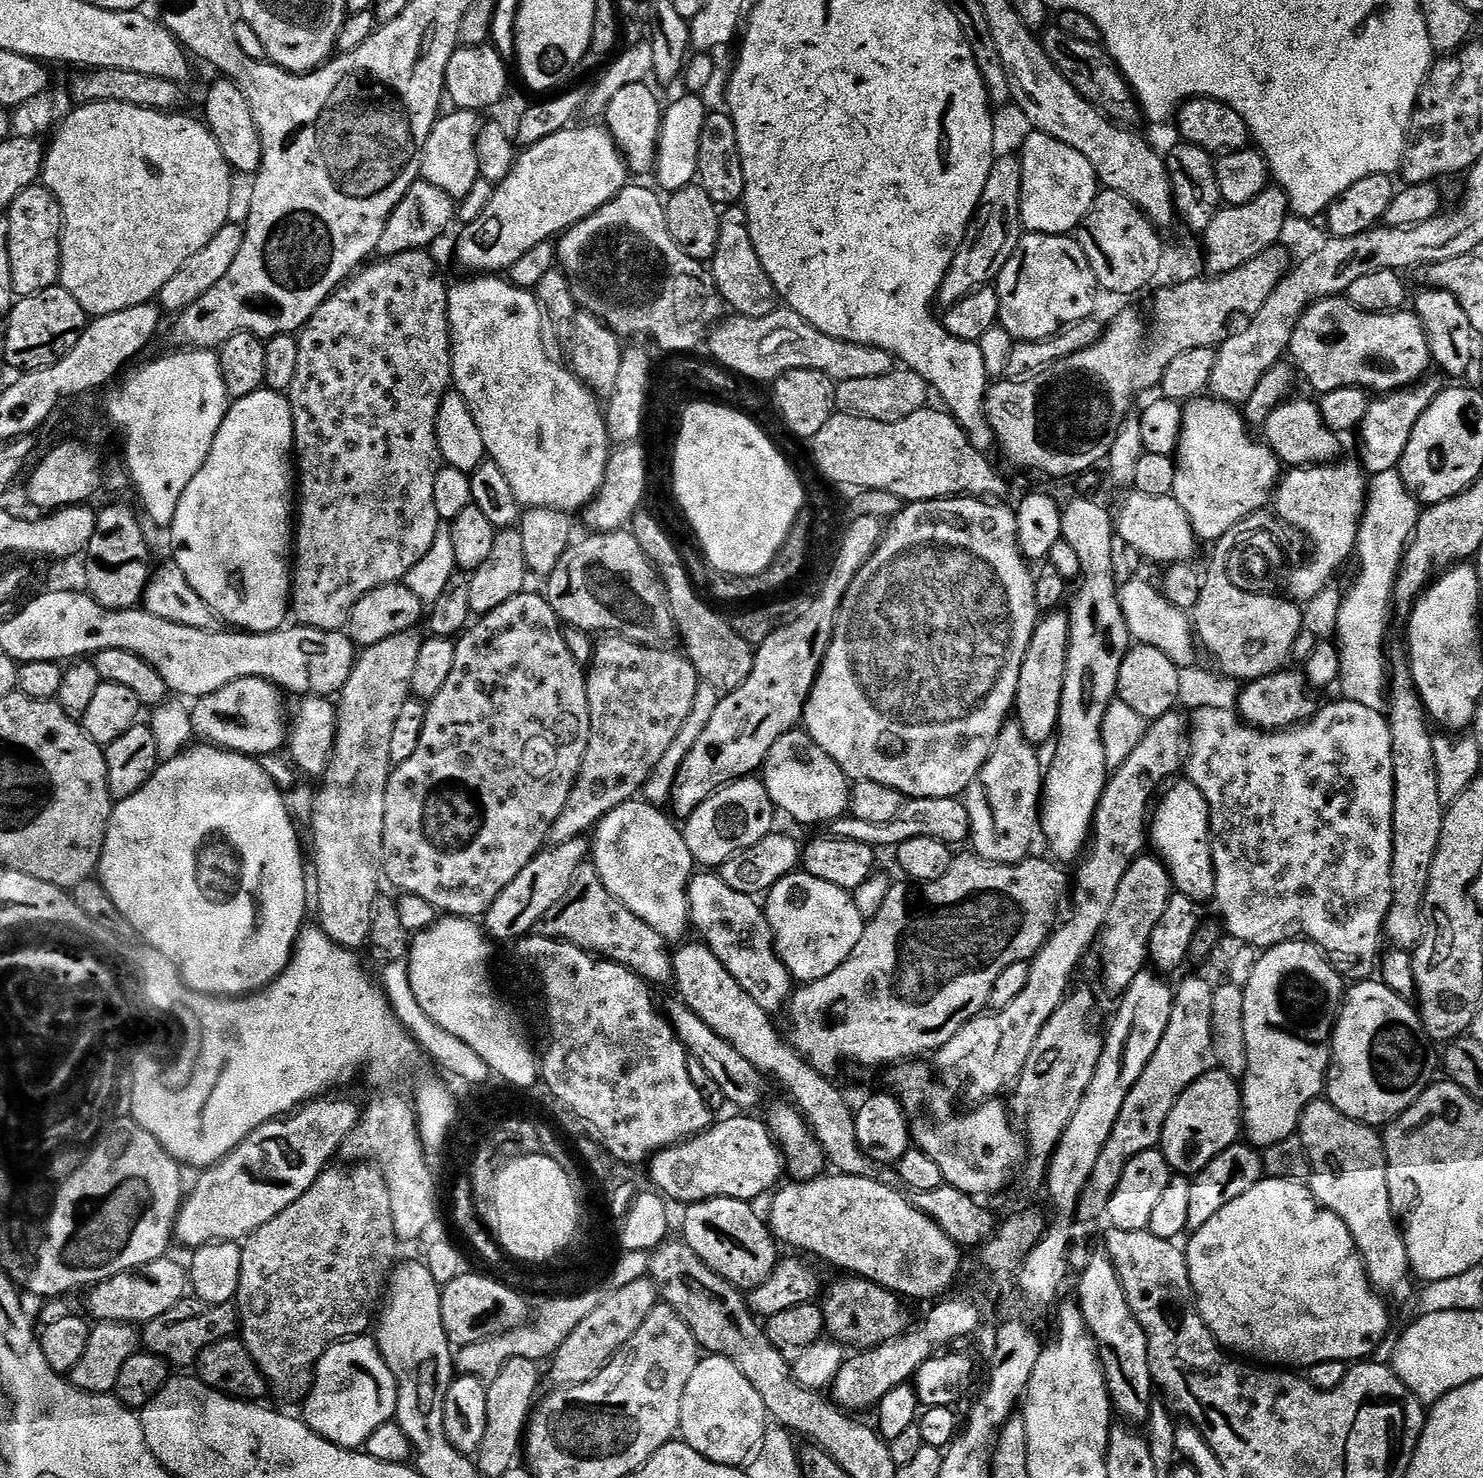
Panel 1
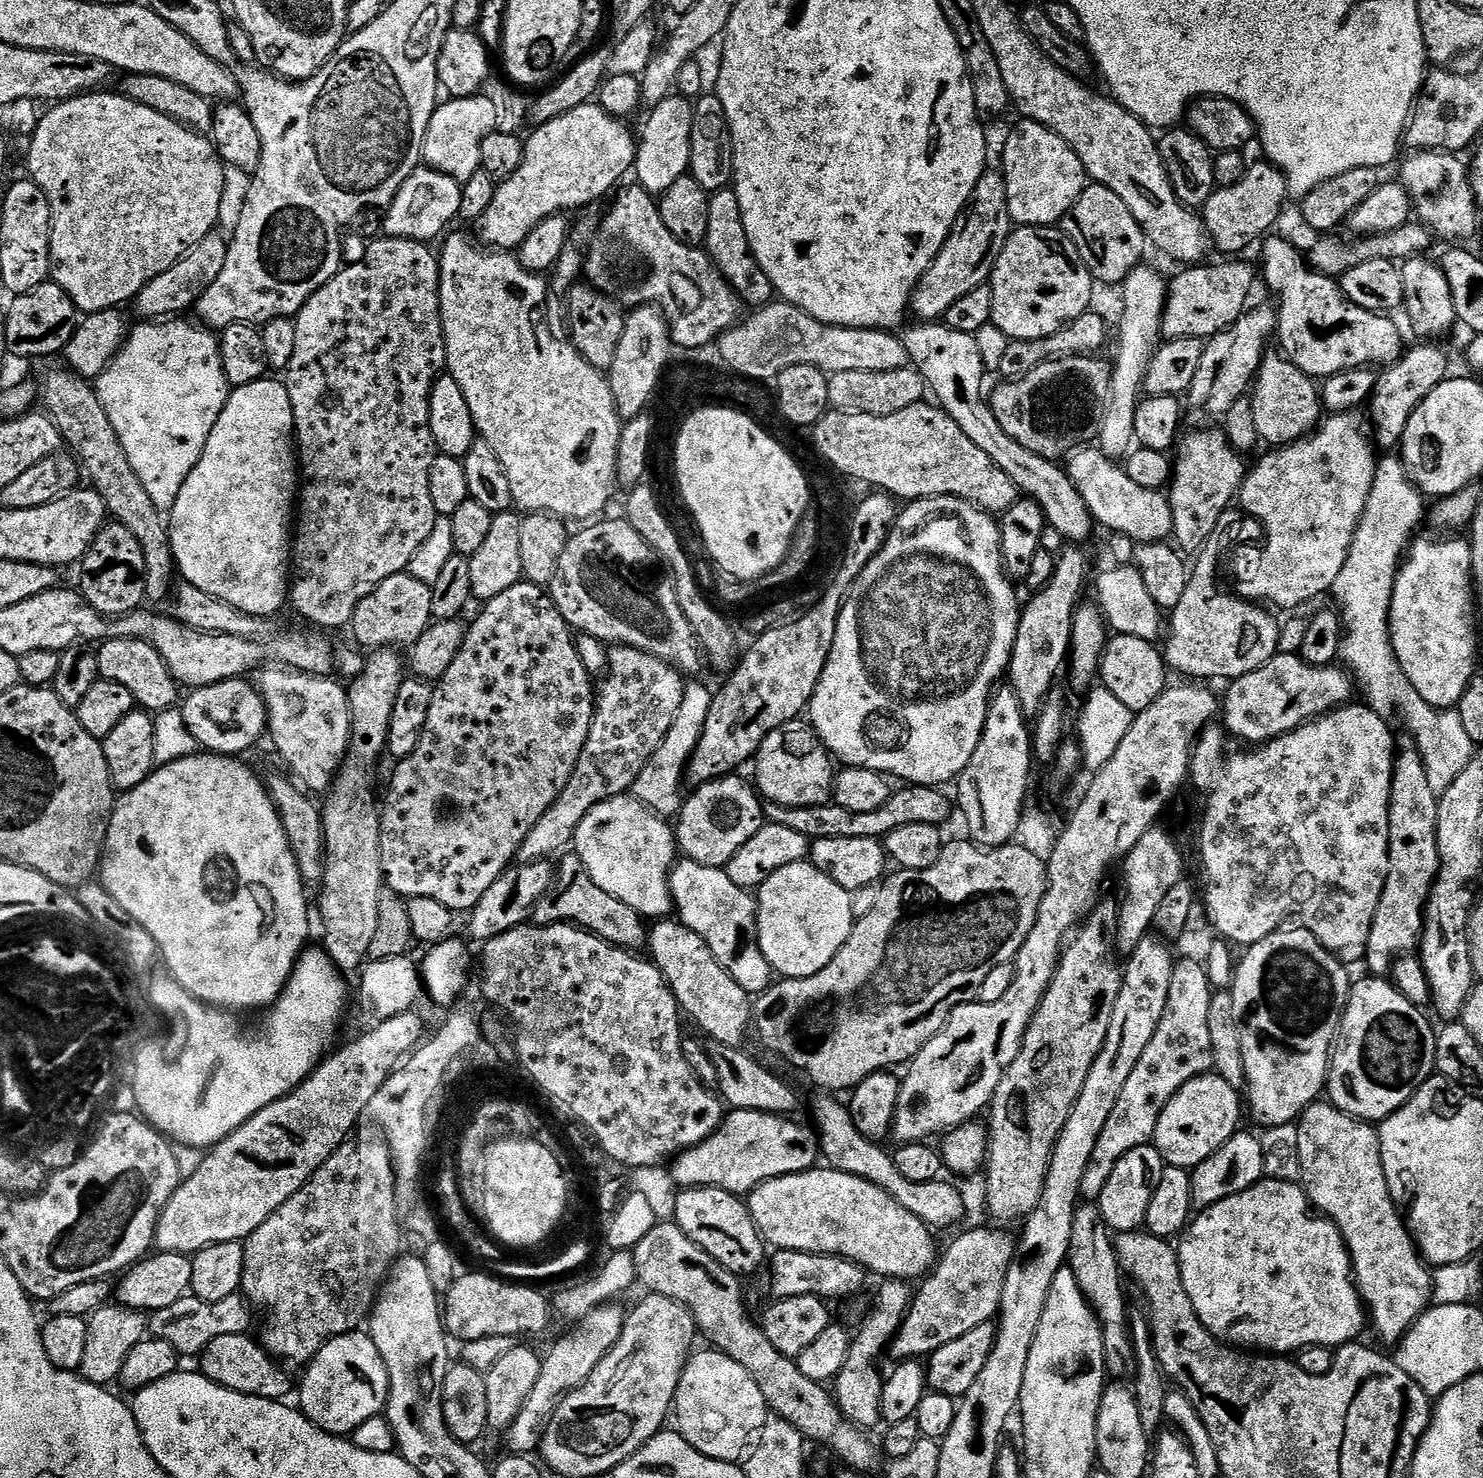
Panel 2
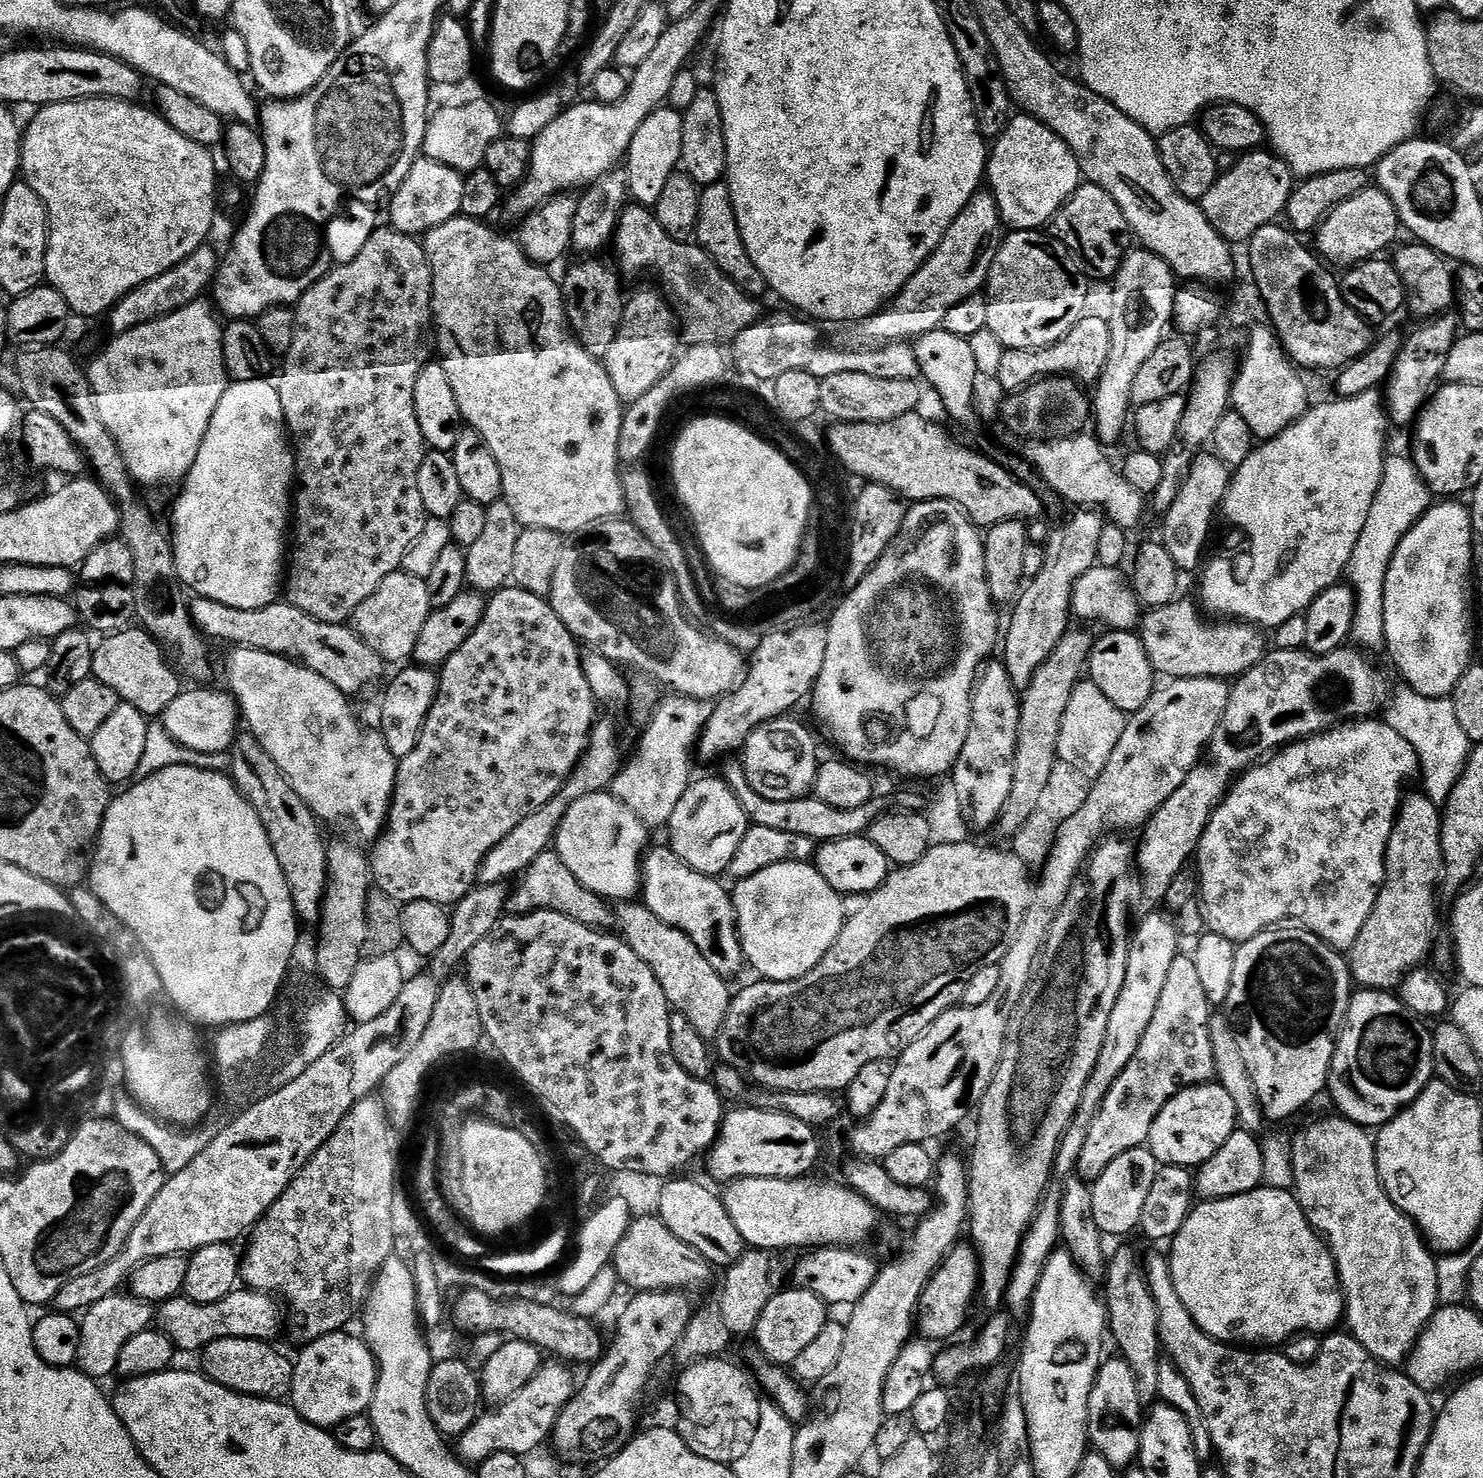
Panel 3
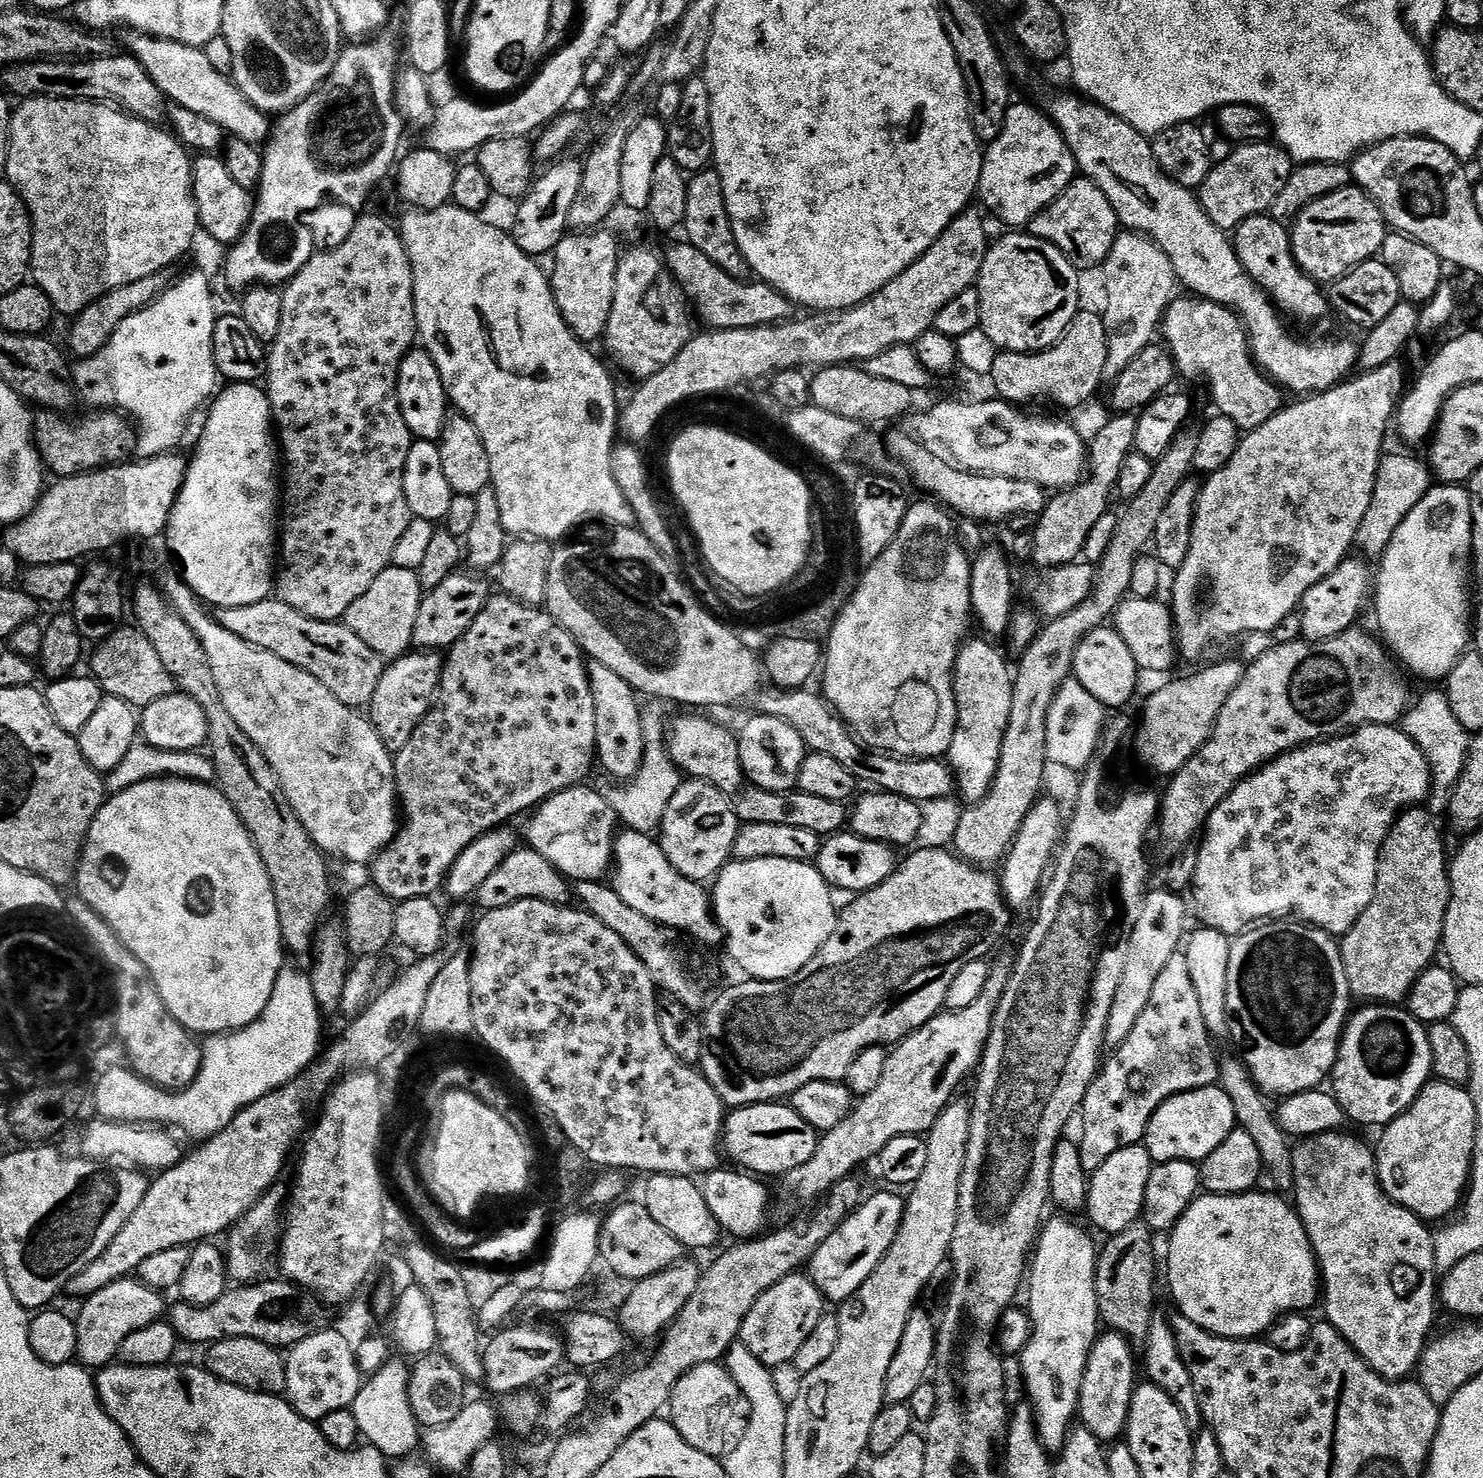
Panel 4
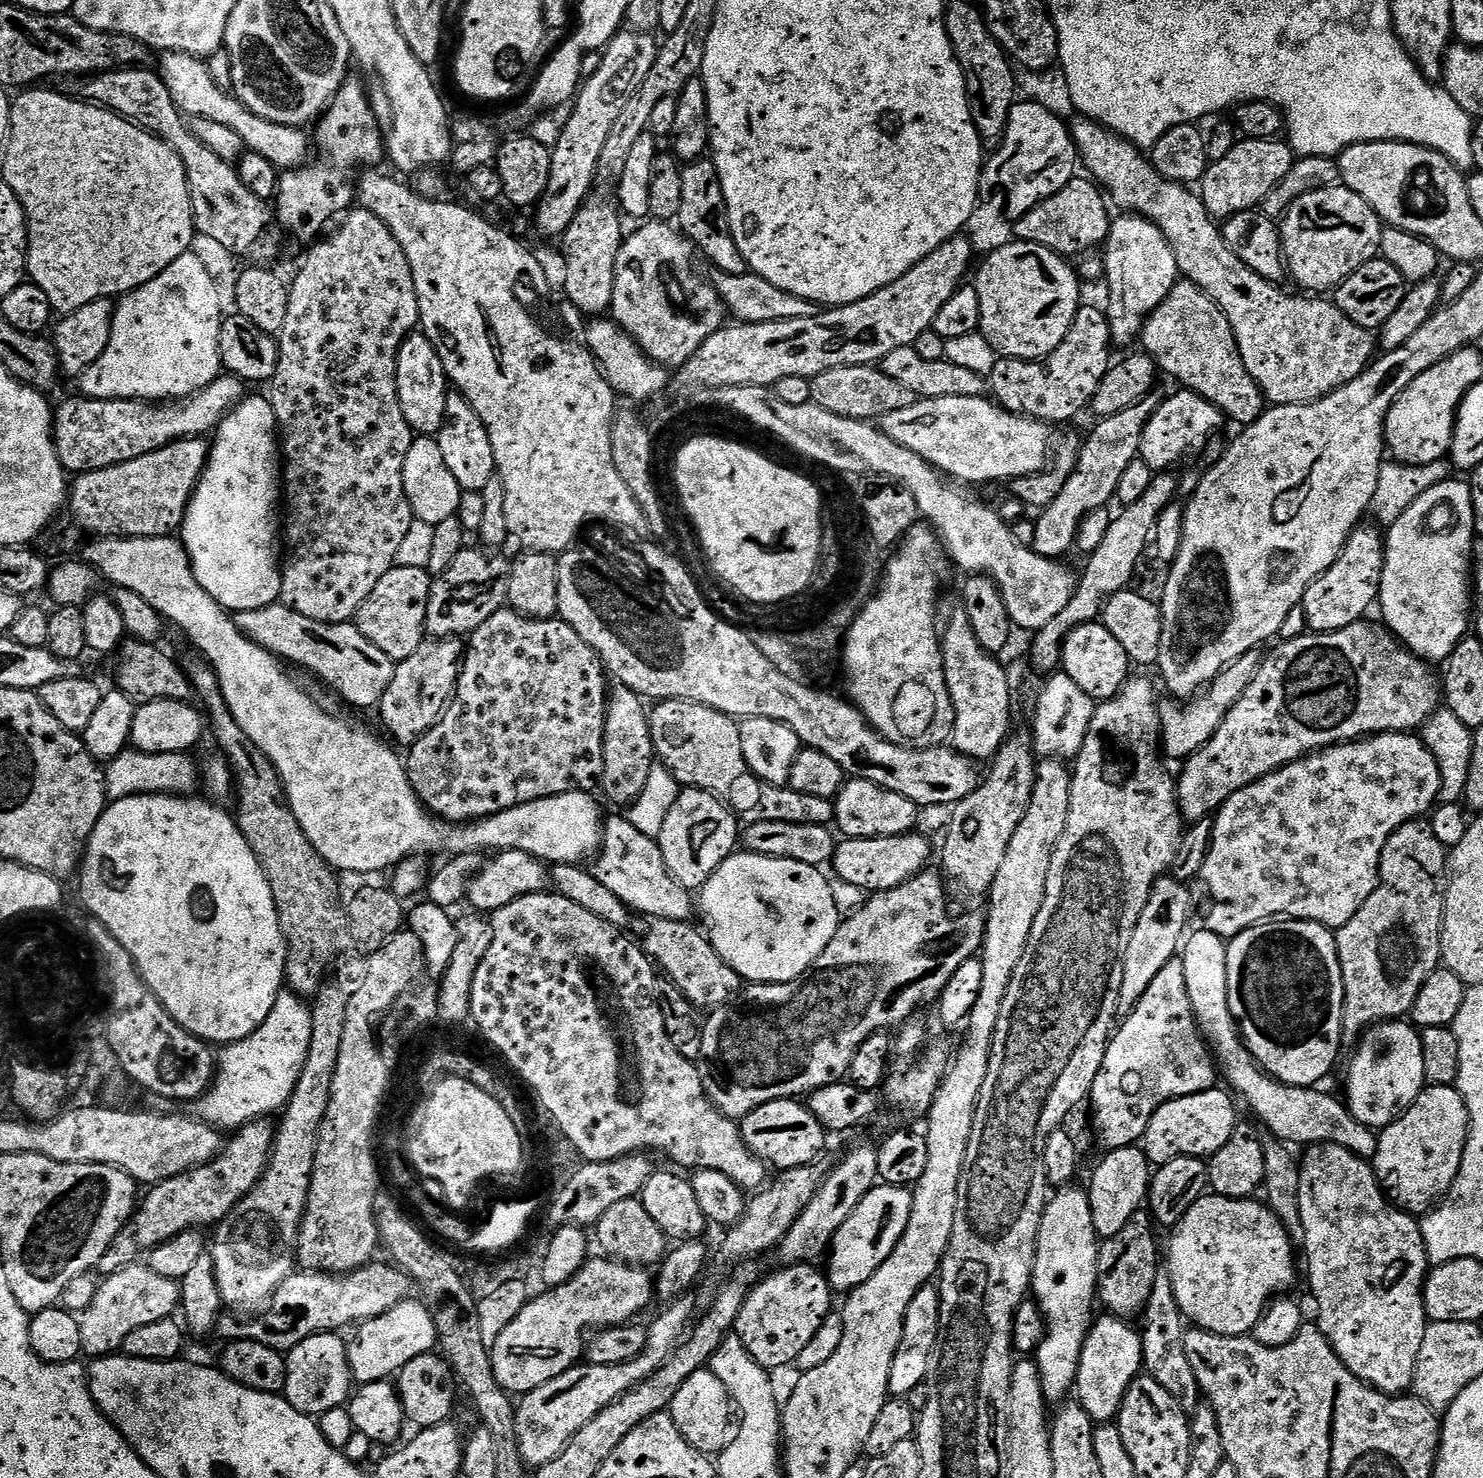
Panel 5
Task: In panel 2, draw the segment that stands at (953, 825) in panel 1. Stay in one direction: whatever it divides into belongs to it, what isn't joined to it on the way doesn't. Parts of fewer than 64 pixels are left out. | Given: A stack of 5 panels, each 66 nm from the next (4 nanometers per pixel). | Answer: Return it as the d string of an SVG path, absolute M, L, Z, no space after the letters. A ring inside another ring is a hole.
M904 786L893 791L891 799L886 806L878 810L872 810L870 814L858 814L845 808L836 807L829 802L814 808L784 808L780 804L769 803L766 808L766 816L773 824L790 826L790 830L798 830L808 841L821 840L822 838L866 838L880 840L889 836L894 830L911 824L935 824L944 826L948 815L954 812L954 804L951 799L943 796L940 788L918 788Z

